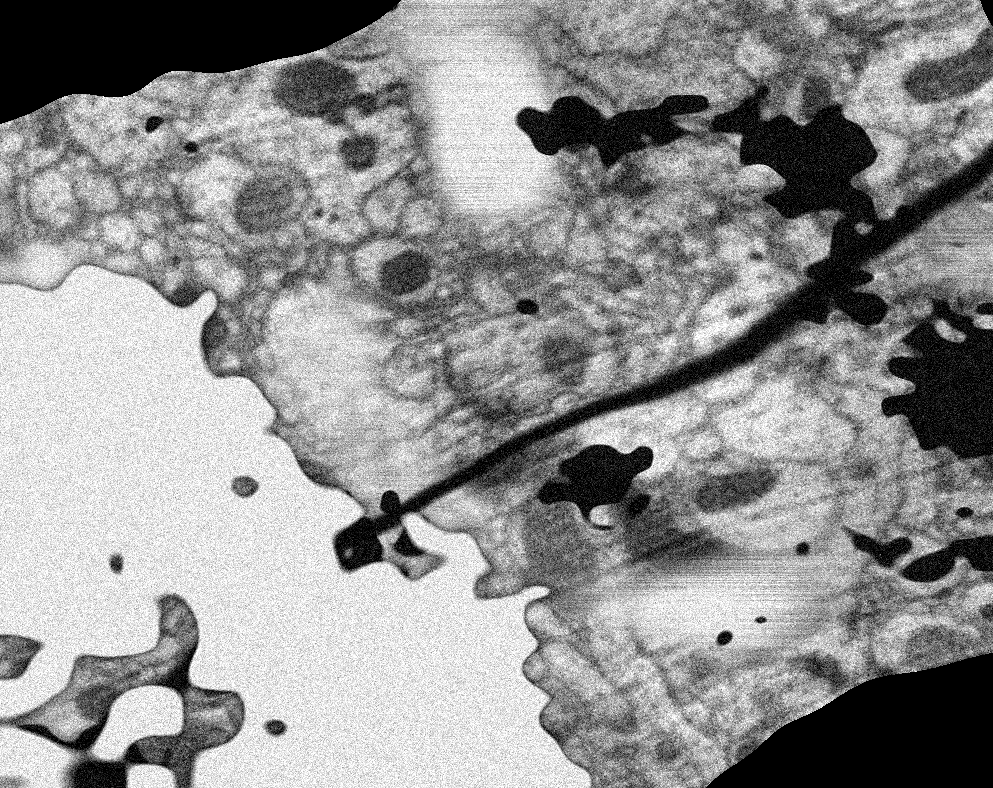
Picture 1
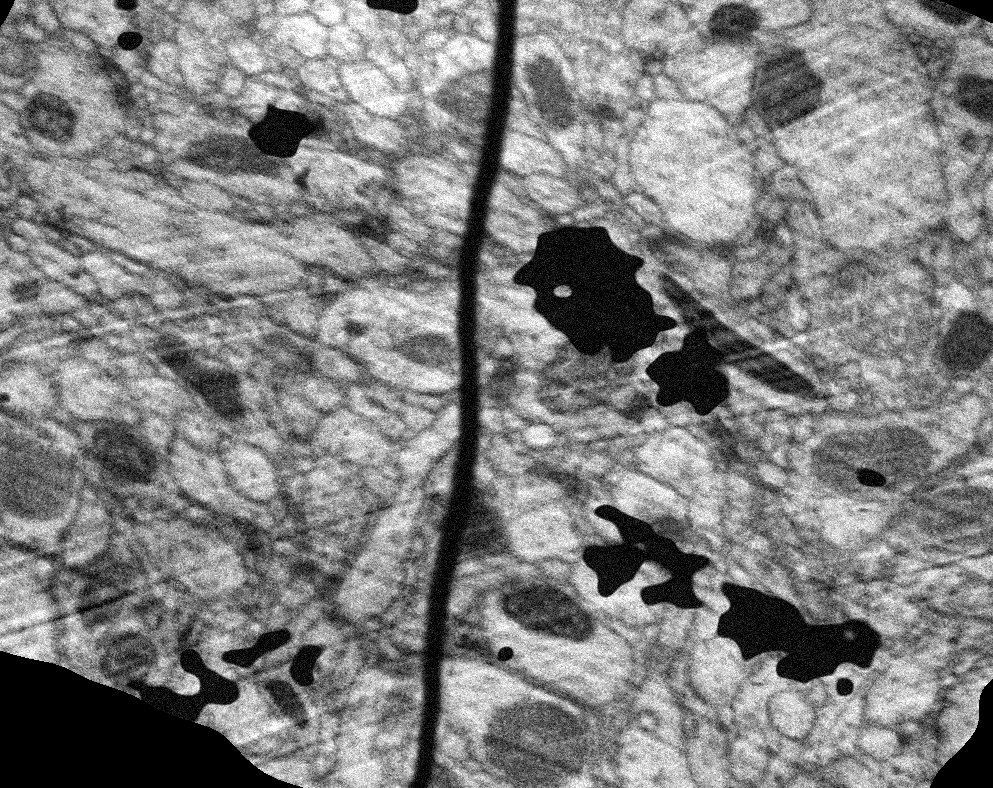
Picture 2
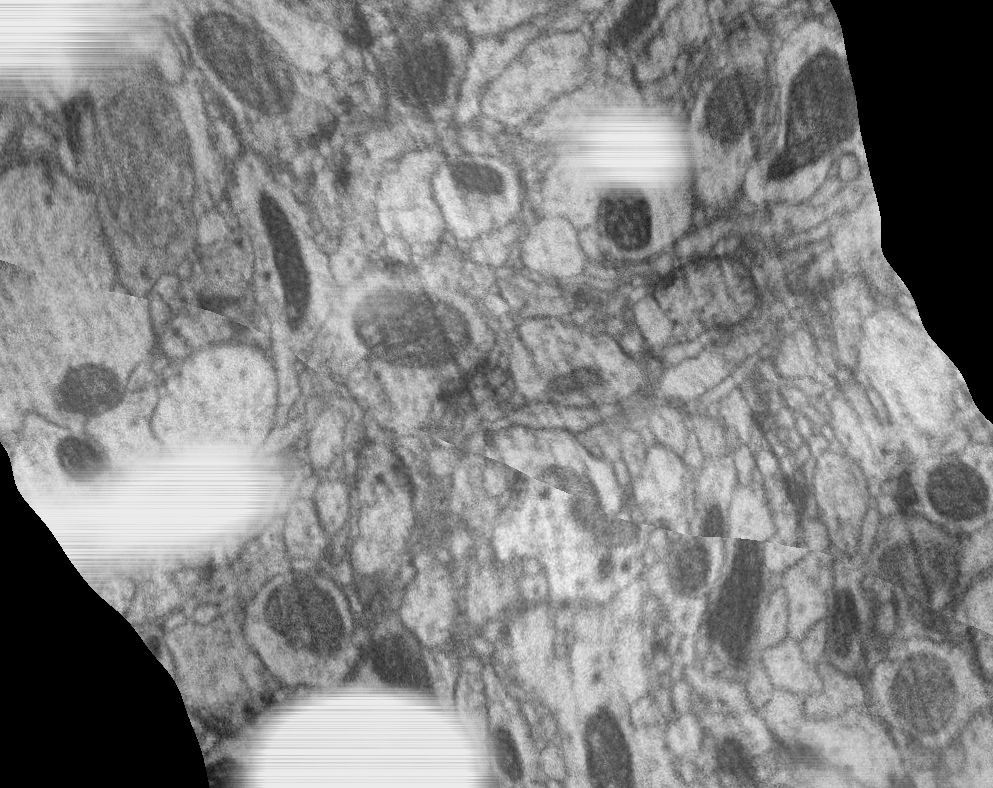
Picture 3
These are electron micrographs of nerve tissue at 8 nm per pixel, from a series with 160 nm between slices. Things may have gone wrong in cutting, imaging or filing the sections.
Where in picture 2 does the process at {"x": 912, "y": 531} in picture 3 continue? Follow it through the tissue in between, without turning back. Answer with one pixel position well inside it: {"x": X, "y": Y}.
{"x": 89, "y": 534}

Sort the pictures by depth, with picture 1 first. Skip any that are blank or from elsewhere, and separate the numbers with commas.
1, 2, 3

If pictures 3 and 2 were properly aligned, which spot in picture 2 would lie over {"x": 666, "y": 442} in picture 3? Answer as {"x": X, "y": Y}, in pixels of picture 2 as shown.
{"x": 365, "y": 459}

